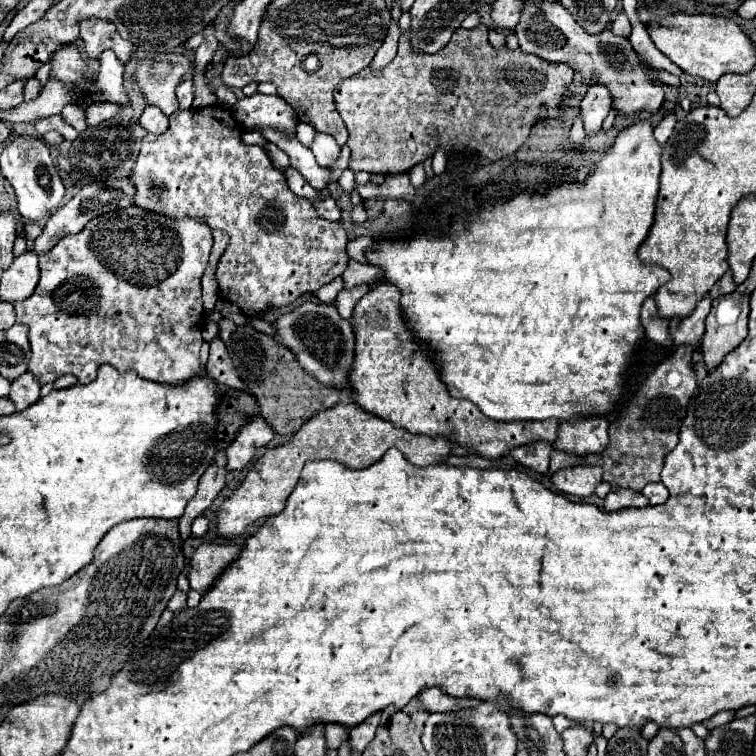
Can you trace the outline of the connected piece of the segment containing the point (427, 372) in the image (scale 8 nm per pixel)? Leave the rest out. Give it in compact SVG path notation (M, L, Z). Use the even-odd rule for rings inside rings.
M380 284L364 294L354 308L350 324L356 334L356 350L352 372L348 372L350 396L354 402L412 434L452 436L456 444L472 446L488 460L496 460L498 456L534 440L556 440L556 418L540 422L498 422L484 416L476 404L452 398L442 384L434 362L428 358L424 348L412 340L410 330L406 330L398 298L400 292L392 284Z

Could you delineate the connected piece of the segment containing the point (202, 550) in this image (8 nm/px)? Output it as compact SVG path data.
M200 544L190 558L190 588L204 594L210 584L218 578L222 568L226 568L240 554L236 544Z

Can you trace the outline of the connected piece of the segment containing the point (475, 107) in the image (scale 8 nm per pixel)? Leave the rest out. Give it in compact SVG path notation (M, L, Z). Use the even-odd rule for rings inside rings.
M484 24L472 30L458 28L446 48L432 56L412 50L410 38L412 34L406 30L400 36L396 58L380 72L372 72L368 66L356 76L344 80L334 92L336 110L348 128L350 170L364 170L370 174L406 174L416 164L432 158L436 148L442 148L456 164L476 160L476 166L486 166L512 156L526 142L528 132L536 122L562 118L562 100L574 82L572 66L548 64L546 60L540 60L540 56L520 52L520 48L494 48L488 42L488 28L484 28Z

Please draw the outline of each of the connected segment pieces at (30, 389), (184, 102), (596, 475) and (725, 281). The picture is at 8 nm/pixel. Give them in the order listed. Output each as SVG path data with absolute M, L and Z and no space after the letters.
M22 374L20 378L16 378L12 382L12 392L10 392L10 400L14 402L16 410L28 408L30 404L34 404L40 398L40 382L36 382L36 378L28 374Z
M192 78L182 80L178 84L178 88L176 88L176 96L178 96L178 102L180 102L180 110L192 108L192 100L194 100L194 80Z
M576 464L572 468L564 468L552 474L552 484L560 492L578 498L586 498L594 494L600 480L602 480L602 470L590 464Z
M728 270L728 272L726 272L726 274L712 286L710 296L712 296L712 298L720 298L720 296L730 294L734 288L736 288L736 284L734 284L734 280L732 280L732 272Z

